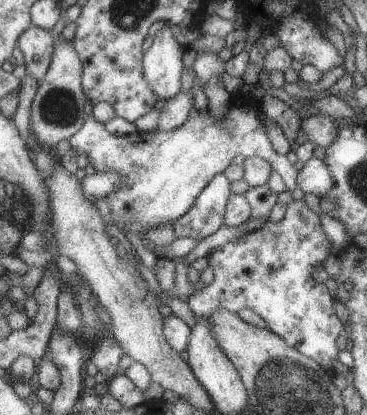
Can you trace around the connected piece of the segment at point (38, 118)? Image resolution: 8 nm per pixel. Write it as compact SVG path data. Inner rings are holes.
M62 35L56 36L55 54L50 71L46 79L39 82L39 87L34 96L29 126L43 145L44 149L52 152L55 145L61 140L73 138L87 120L87 97L83 88L83 60L75 50L72 41L65 40Z

